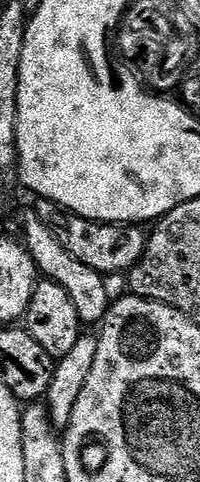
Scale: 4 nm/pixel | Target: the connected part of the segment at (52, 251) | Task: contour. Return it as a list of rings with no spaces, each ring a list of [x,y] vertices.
[[[34,213],[28,215],[28,219],[23,223],[21,239],[33,257],[38,274],[42,278],[57,281],[57,285],[61,285],[61,289],[65,289],[65,293],[69,293],[73,305],[77,308],[77,317],[81,317],[81,321],[85,325],[102,324],[103,320],[107,318],[107,309],[113,302],[109,293],[105,293],[104,275],[100,271],[89,269],[89,265],[77,261],[77,257],[73,257],[73,253],[69,253],[69,249],[65,249],[65,245],[61,245],[61,241],[57,241],[57,237],[53,237],[49,225],[45,225],[45,221],[41,221],[39,215]]]

